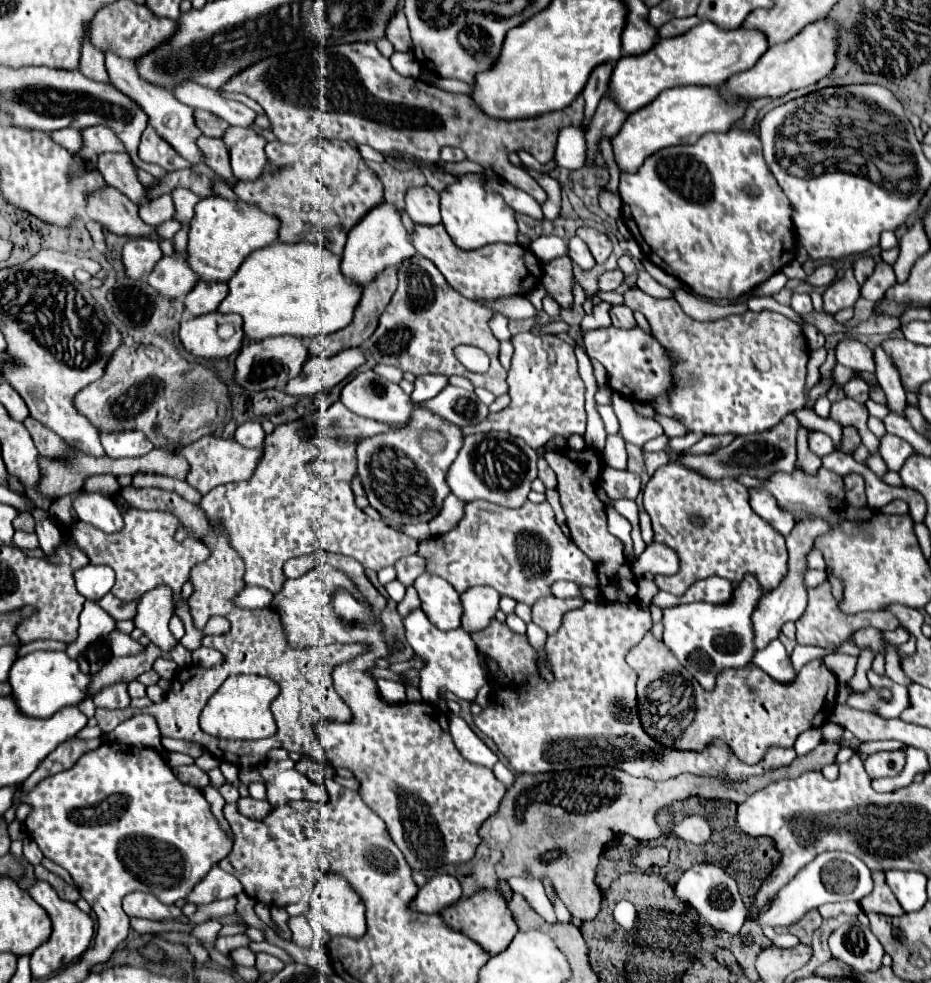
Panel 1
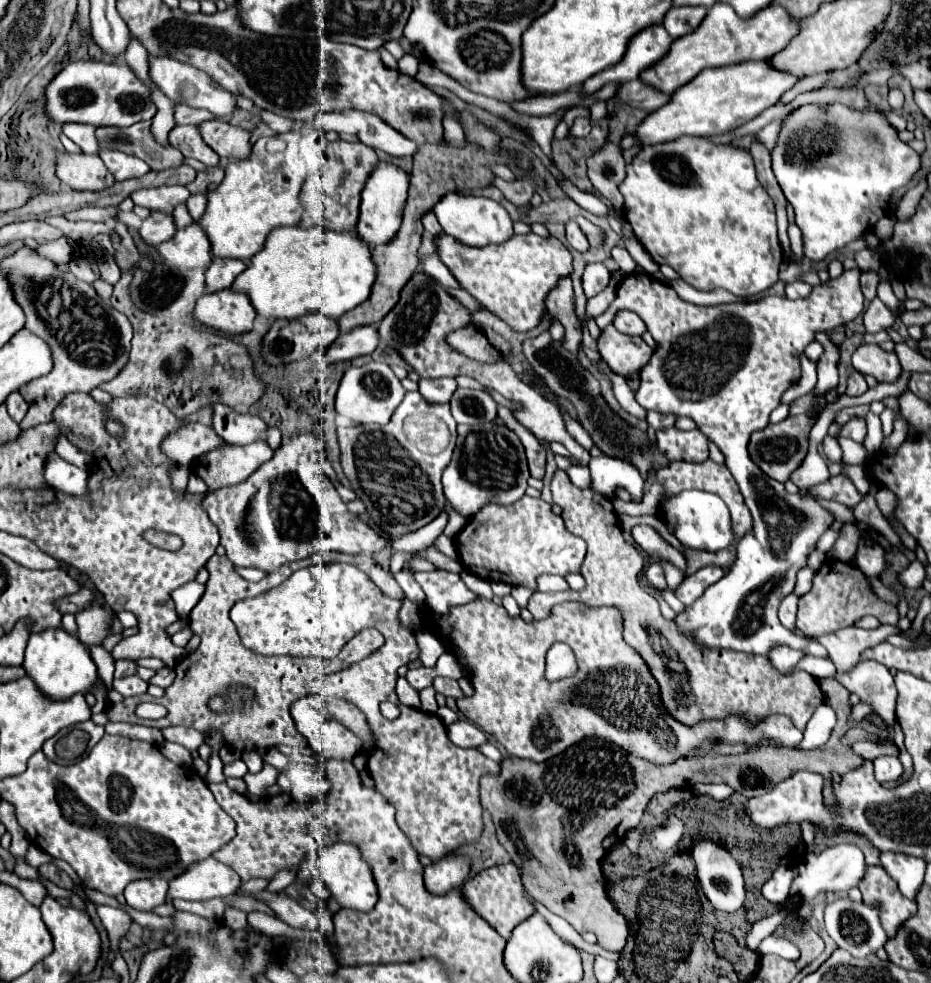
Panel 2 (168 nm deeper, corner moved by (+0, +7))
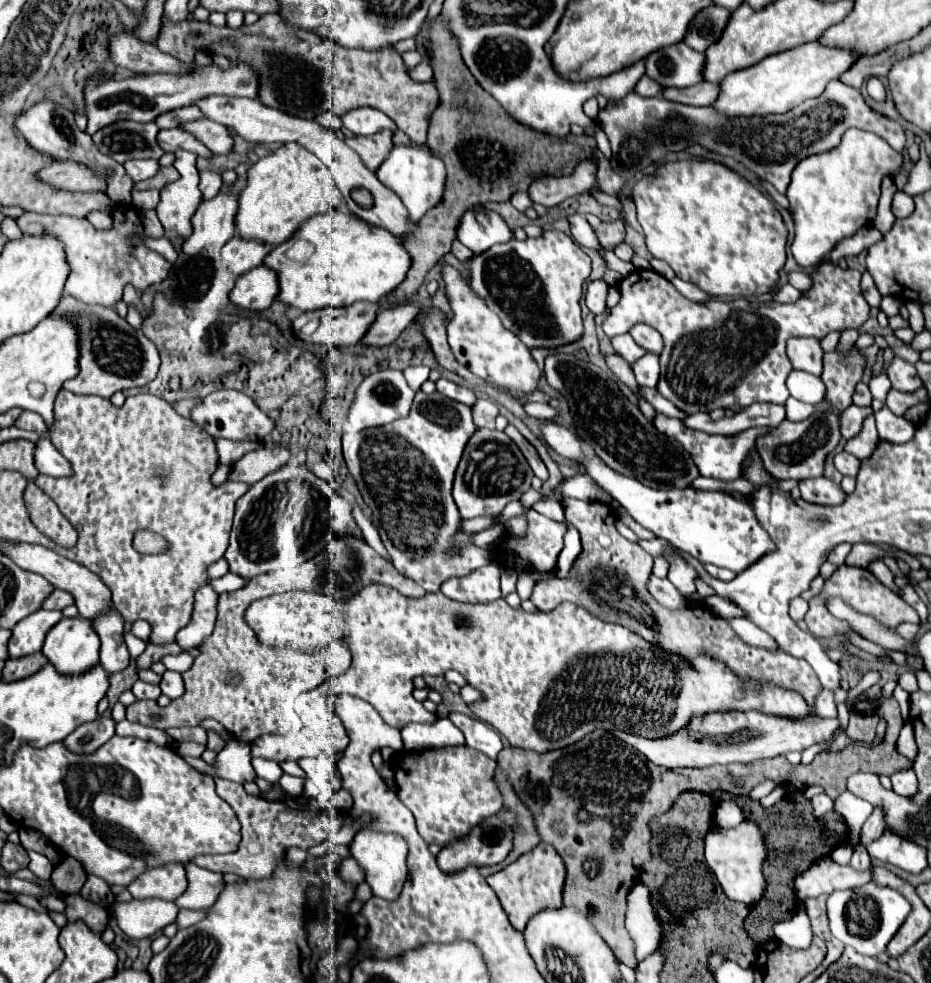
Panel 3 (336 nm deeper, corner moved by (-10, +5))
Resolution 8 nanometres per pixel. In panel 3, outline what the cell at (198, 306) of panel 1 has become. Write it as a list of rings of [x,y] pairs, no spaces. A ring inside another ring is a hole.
[[[234,235],[224,247],[222,257],[234,275],[242,275],[256,265],[262,265],[264,257],[272,251],[272,245],[262,241],[248,241]]]

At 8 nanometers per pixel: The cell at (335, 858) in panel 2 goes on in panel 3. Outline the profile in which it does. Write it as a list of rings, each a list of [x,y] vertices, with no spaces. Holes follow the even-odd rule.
[[[362,829],[354,835],[354,841],[350,843],[350,853],[366,871],[366,881],[370,883],[374,895],[388,899],[388,901],[392,901],[400,895],[402,885],[408,877],[408,865],[406,865],[408,845],[406,845],[404,837],[400,837],[396,833],[380,833],[374,829]]]

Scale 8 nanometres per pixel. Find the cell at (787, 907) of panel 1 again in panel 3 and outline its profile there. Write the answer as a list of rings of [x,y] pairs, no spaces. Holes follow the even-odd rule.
[[[874,807],[872,815],[868,817],[868,821],[864,823],[862,827],[862,833],[860,833],[860,843],[866,845],[866,841],[874,841],[874,837],[882,835],[884,833],[884,827],[886,827],[886,819],[884,819],[884,811],[882,807]]]

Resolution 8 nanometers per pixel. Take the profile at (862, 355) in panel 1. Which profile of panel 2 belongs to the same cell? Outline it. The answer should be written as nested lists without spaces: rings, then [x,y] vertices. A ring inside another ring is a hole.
[[[862,343],[852,353],[852,365],[864,375],[876,377],[880,383],[896,383],[902,369],[896,353],[886,353],[878,345]]]

